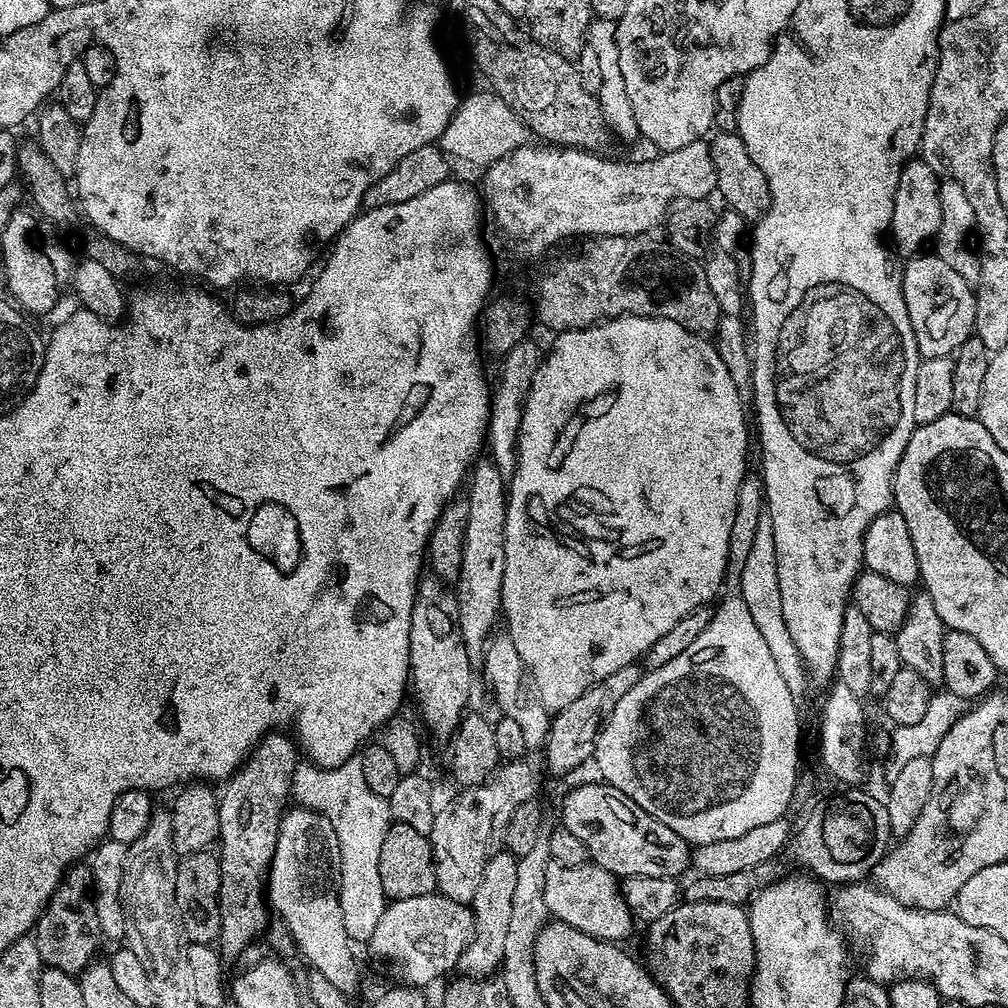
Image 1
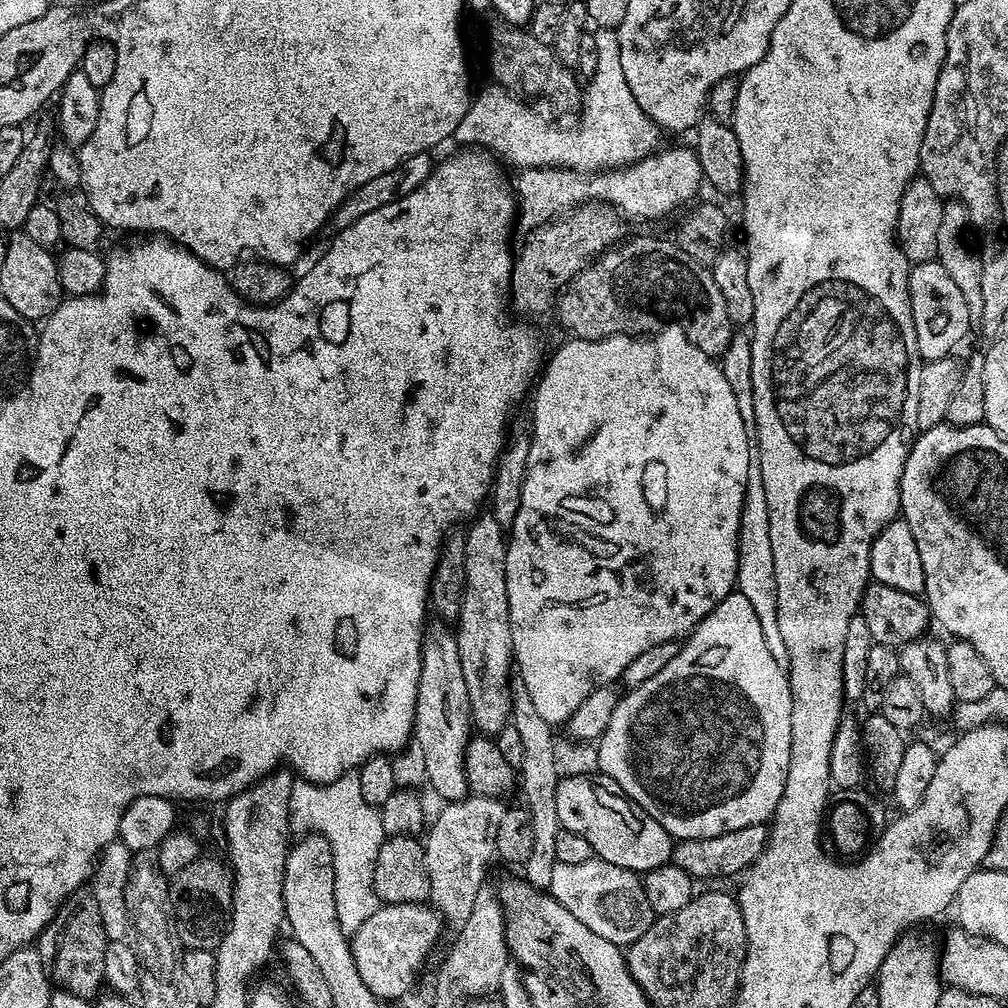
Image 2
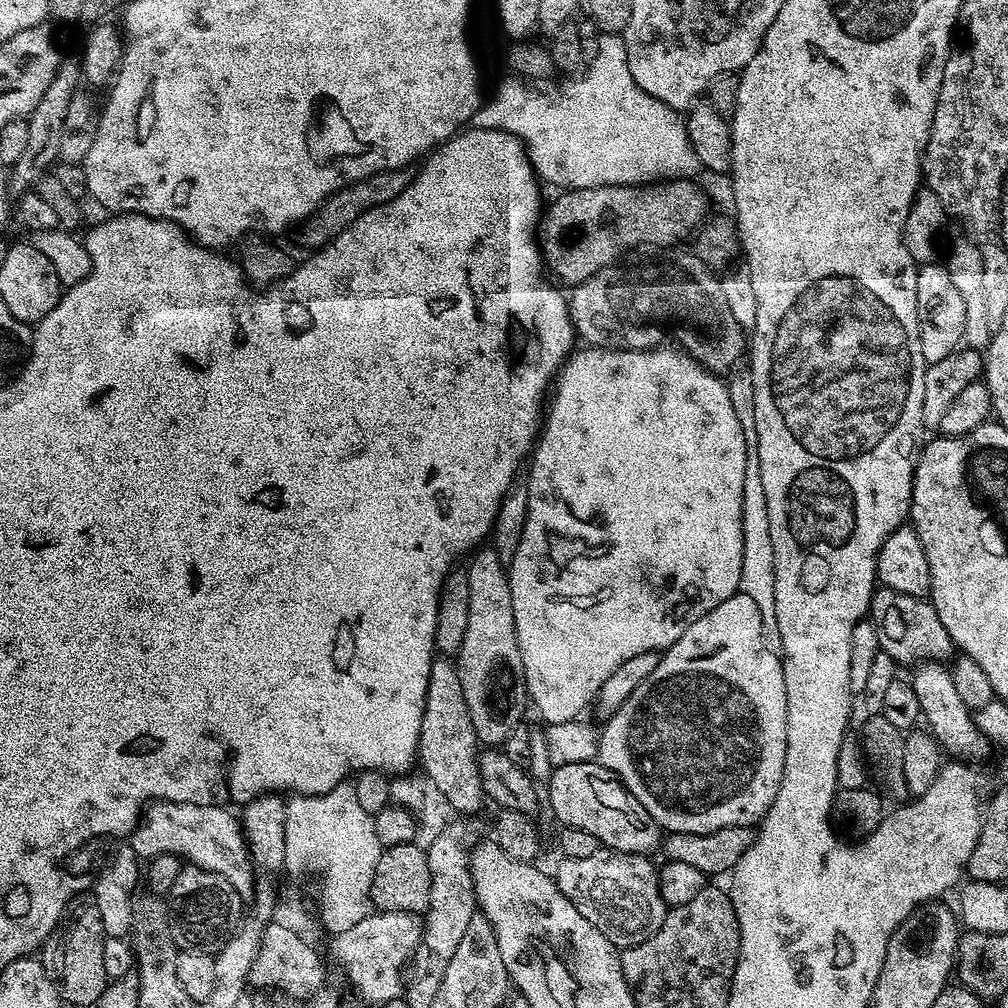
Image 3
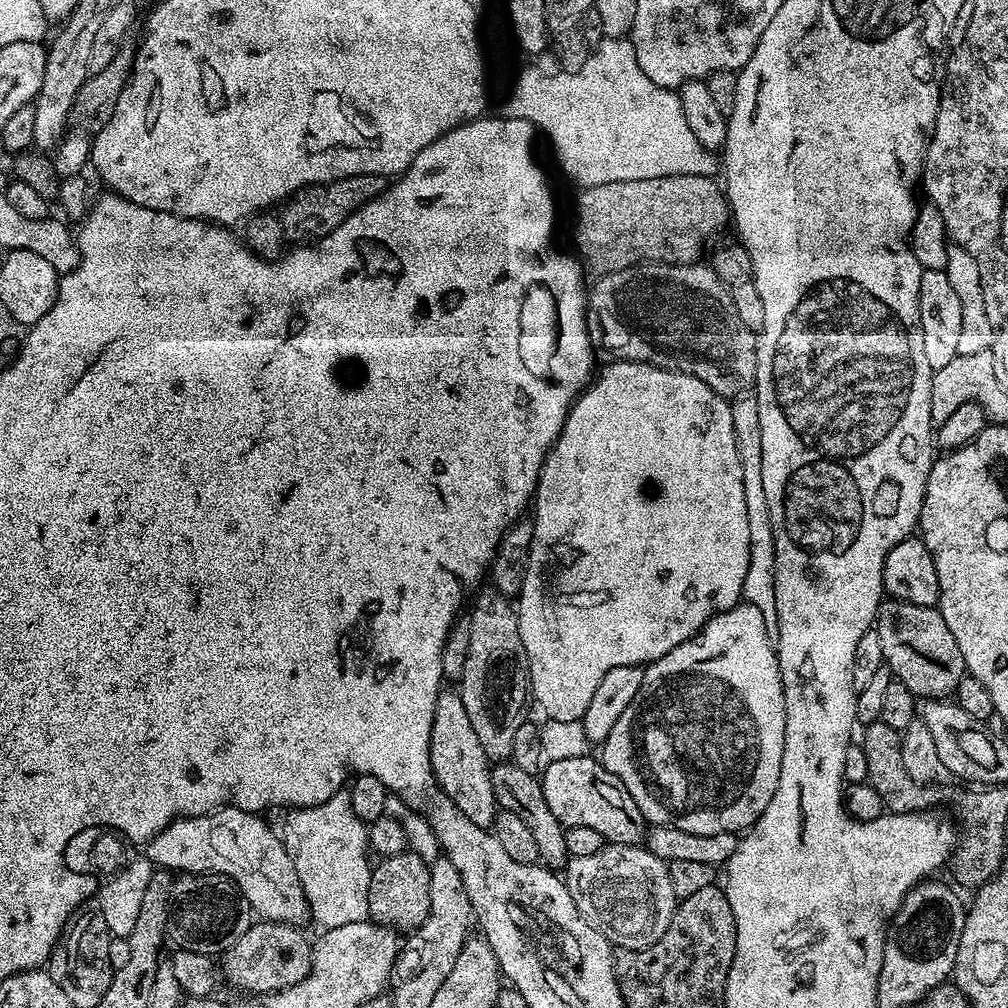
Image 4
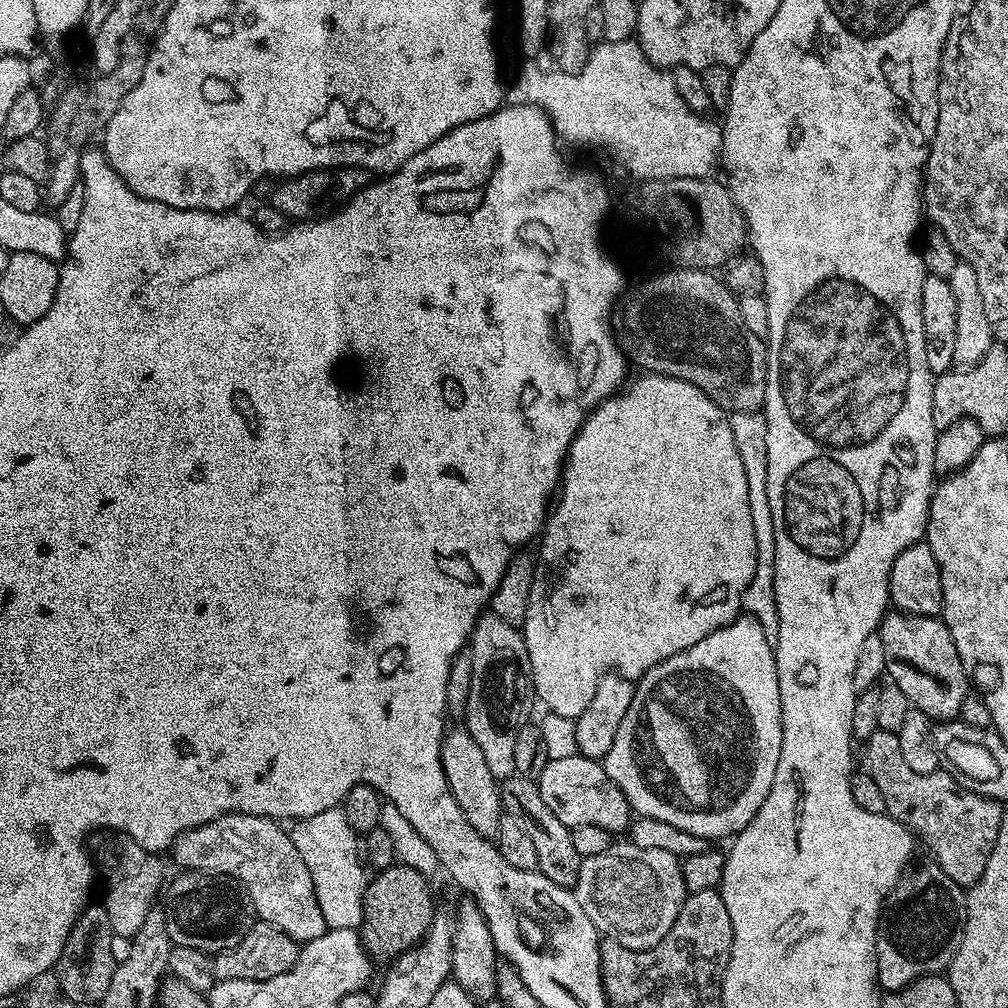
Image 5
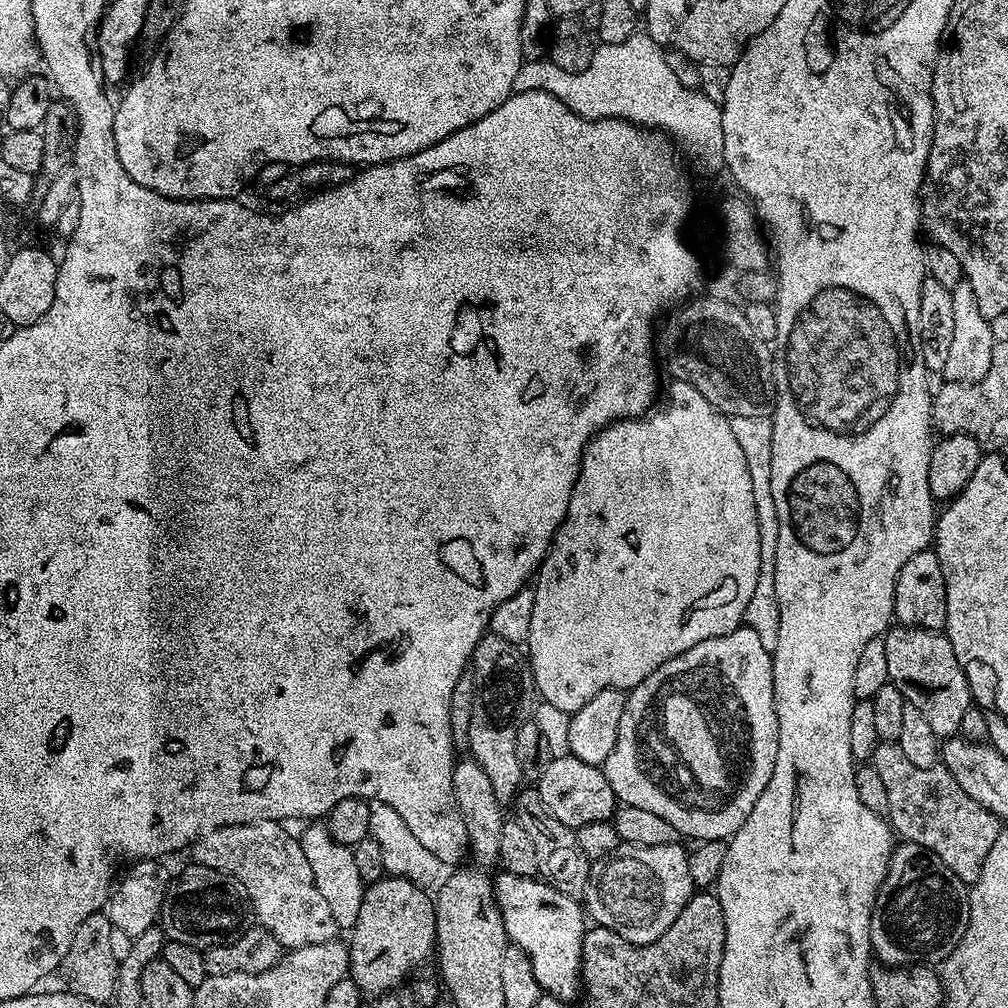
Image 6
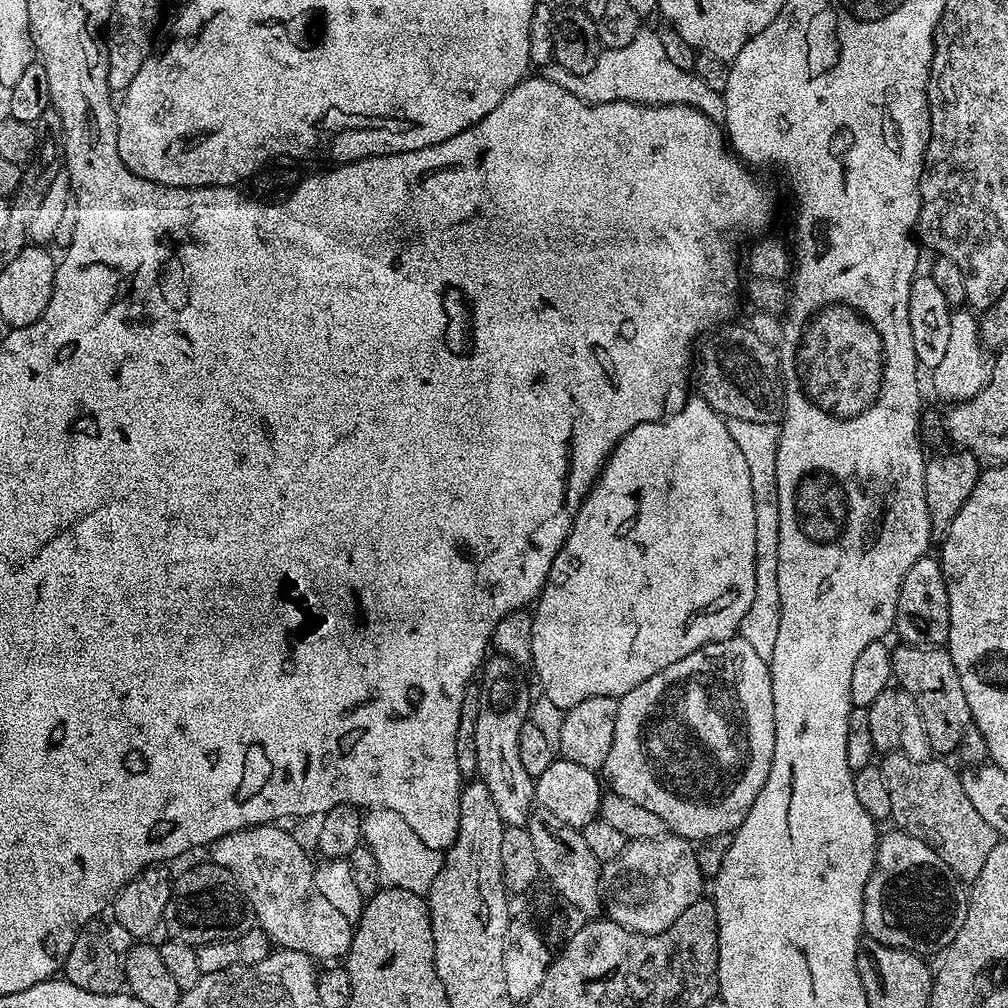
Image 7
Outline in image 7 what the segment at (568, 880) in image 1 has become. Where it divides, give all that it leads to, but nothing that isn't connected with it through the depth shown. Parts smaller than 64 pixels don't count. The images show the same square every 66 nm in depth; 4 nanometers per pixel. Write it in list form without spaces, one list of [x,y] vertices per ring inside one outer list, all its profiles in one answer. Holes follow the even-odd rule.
[[[665,834],[649,840],[629,840],[618,858],[603,861],[600,898],[607,919],[631,932],[658,934],[674,922],[706,892],[706,878],[698,870],[693,841]]]

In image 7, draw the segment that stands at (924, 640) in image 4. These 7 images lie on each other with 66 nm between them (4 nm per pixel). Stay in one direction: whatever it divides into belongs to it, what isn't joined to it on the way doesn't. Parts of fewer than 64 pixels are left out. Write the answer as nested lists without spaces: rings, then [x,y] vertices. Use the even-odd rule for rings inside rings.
[[[901,643],[892,648],[892,674],[895,683],[914,698],[918,714],[922,714],[922,726],[926,726],[926,738],[930,738],[933,753],[955,753],[962,742],[962,734],[973,727],[970,702],[962,690],[962,678],[954,670],[947,647],[923,648],[917,644]]]

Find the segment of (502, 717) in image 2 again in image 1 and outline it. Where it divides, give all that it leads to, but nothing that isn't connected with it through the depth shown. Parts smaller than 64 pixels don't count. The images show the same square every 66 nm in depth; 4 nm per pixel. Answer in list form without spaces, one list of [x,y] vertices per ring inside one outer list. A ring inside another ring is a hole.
[[[480,458],[473,463],[470,469],[470,479],[466,484],[466,499],[468,501],[468,513],[466,514],[466,546],[462,546],[462,570],[458,574],[454,585],[456,605],[458,606],[458,618],[462,638],[466,642],[468,656],[473,662],[479,661],[486,651],[486,645],[493,635],[496,620],[501,619],[502,609],[502,570],[506,566],[506,546],[504,545],[504,527],[506,526],[506,478],[498,470],[498,466],[492,464],[491,459]]]

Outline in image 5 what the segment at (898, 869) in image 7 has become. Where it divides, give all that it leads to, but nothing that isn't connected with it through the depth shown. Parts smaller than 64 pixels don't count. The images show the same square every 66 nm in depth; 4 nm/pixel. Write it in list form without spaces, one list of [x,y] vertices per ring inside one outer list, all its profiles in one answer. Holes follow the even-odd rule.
[[[935,862],[909,867],[888,895],[876,935],[876,971],[881,989],[896,992],[919,976],[940,974],[952,963],[966,922],[966,892]]]

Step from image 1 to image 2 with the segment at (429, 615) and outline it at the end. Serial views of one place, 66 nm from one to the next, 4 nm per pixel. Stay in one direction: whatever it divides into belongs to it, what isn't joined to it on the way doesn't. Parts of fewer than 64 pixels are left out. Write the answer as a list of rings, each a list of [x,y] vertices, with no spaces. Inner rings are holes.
[[[435,622],[429,623],[424,629],[424,640],[420,646],[421,670],[418,674],[418,698],[416,699],[416,709],[414,710],[414,722],[412,723],[412,731],[414,733],[414,742],[418,746],[422,746],[422,754],[426,757],[426,774],[428,775],[426,784],[427,787],[432,787],[438,795],[441,796],[441,801],[451,802],[454,800],[462,800],[469,795],[468,779],[466,778],[466,770],[464,769],[464,751],[468,745],[470,737],[474,732],[472,723],[472,711],[470,710],[470,694],[466,694],[466,678],[462,675],[462,661],[458,658],[458,642],[456,641],[456,633],[447,623]]]

